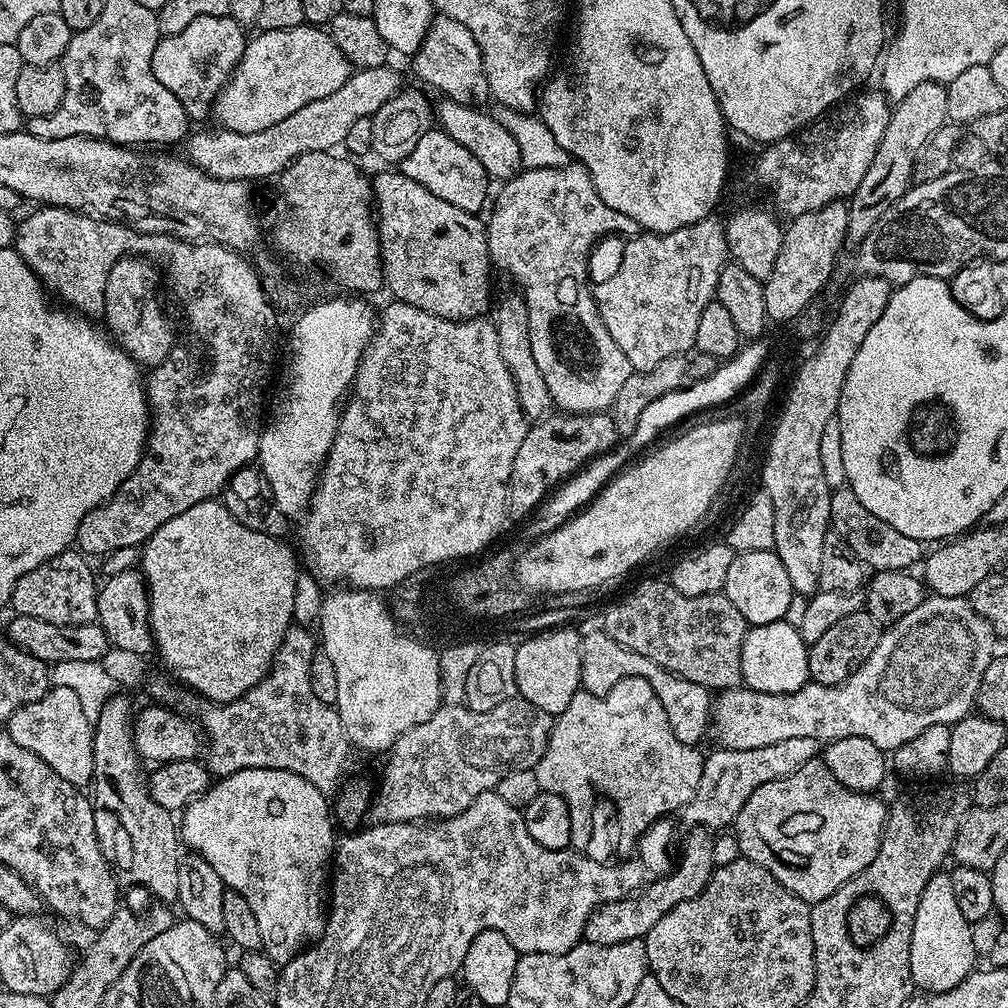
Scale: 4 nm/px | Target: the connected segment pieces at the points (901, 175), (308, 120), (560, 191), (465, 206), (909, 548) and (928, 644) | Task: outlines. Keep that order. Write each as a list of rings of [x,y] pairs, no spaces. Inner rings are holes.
[[[937,80],[922,82],[906,94],[892,108],[892,117],[886,126],[886,134],[878,144],[874,154],[874,162],[870,162],[870,170],[866,170],[866,178],[862,178],[862,186],[847,201],[848,225],[846,226],[846,241],[849,245],[858,246],[874,230],[878,218],[886,214],[886,210],[898,198],[902,198],[912,187],[912,171],[914,158],[918,158],[918,150],[926,146],[926,142],[940,128],[945,127],[948,120],[948,90]]]
[[[392,66],[361,68],[353,71],[345,84],[334,90],[334,94],[326,94],[326,98],[318,98],[302,106],[302,110],[294,110],[290,118],[282,118],[282,122],[266,126],[266,130],[250,134],[223,130],[193,131],[186,140],[186,145],[188,144],[186,156],[203,172],[214,178],[245,182],[253,182],[252,180],[262,176],[276,178],[302,154],[332,152],[339,149],[350,126],[354,126],[358,118],[372,117],[388,99],[397,95],[401,88],[400,76]]]
[[[575,162],[559,168],[525,167],[512,179],[503,181],[499,188],[500,193],[497,196],[495,193],[491,205],[492,217],[486,220],[490,258],[499,271],[501,268],[509,272],[520,283],[519,291],[530,314],[530,347],[534,349],[534,359],[538,361],[538,370],[542,370],[542,378],[546,378],[553,405],[557,409],[565,408],[560,410],[568,414],[611,409],[614,398],[618,398],[618,390],[622,390],[626,378],[630,378],[634,370],[602,322],[593,285],[588,285],[588,259],[592,256],[592,247],[603,236],[611,232],[617,232],[620,238],[639,236],[642,232],[640,224],[614,210],[614,206],[606,206],[591,174]]]
[[[429,130],[422,134],[414,150],[405,155],[398,168],[406,178],[426,186],[430,194],[438,194],[438,198],[450,202],[450,206],[458,206],[458,210],[479,213],[480,207],[489,203],[488,171],[482,166],[482,162],[478,162],[478,158],[474,158],[474,154],[470,154],[466,146],[462,146],[462,142],[456,142],[443,130]]]
[[[845,486],[833,491],[830,498],[830,528],[844,539],[846,546],[850,546],[850,550],[859,558],[861,564],[876,572],[902,572],[915,569],[915,564],[917,567],[921,563],[921,541],[906,538],[906,534],[898,534],[894,526],[870,514],[870,510],[866,510],[866,506],[858,502],[858,494],[854,494],[850,487]]]
[[[932,594],[910,610],[910,614],[885,627],[868,661],[841,684],[809,682],[786,694],[755,692],[743,686],[723,689],[712,705],[710,736],[717,740],[715,743],[719,747],[730,750],[754,750],[786,738],[814,738],[831,742],[851,736],[865,736],[882,750],[895,750],[917,738],[930,726],[957,724],[976,708],[978,686],[982,682],[982,674],[986,674],[986,666],[990,666],[997,651],[996,644],[998,637],[992,632],[992,624],[976,613],[971,599]]]

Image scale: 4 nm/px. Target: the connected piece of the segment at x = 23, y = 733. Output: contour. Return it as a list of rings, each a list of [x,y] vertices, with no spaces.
[[[49,687],[47,694],[38,702],[30,702],[17,710],[6,721],[6,727],[18,746],[26,746],[26,750],[38,754],[38,758],[58,774],[58,778],[66,778],[66,782],[77,786],[93,783],[96,775],[92,749],[94,724],[87,720],[78,695],[72,690]]]

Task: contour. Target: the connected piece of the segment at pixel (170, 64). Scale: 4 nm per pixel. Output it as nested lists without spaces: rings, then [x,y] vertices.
[[[232,16],[197,18],[178,34],[161,36],[154,50],[154,78],[184,104],[189,121],[209,119],[212,105],[240,63],[246,43],[245,25]]]

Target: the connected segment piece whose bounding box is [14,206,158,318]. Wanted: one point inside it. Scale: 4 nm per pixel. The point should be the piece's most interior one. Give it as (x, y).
(72, 252)

